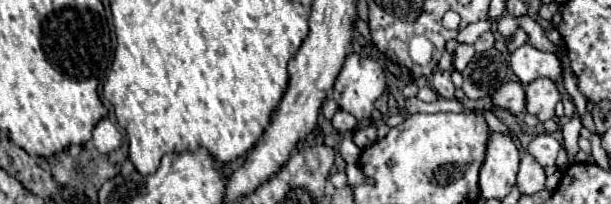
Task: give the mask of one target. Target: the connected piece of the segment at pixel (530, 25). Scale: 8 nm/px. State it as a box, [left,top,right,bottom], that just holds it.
[519,16,557,52]

